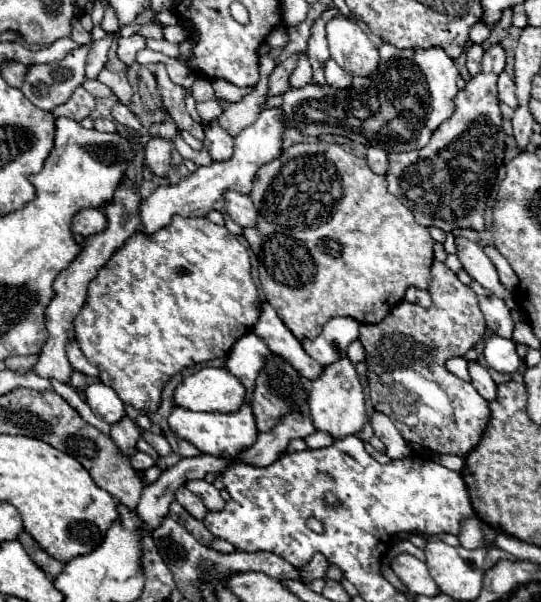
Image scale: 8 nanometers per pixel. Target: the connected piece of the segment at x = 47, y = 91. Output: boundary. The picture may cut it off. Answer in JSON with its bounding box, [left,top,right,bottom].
[22,46,88,112]

